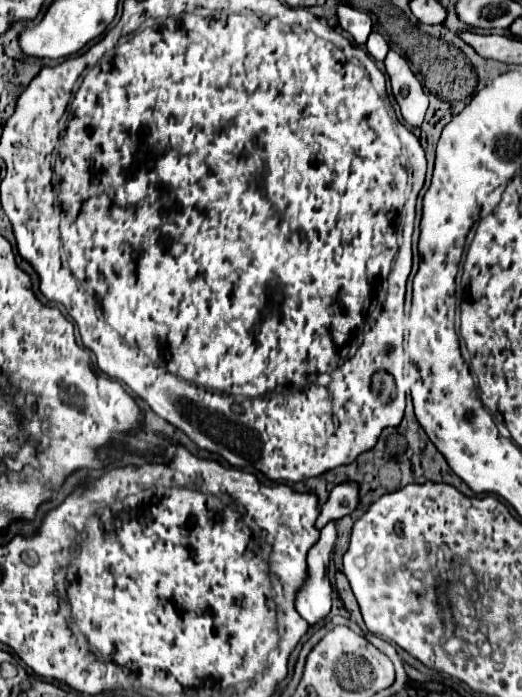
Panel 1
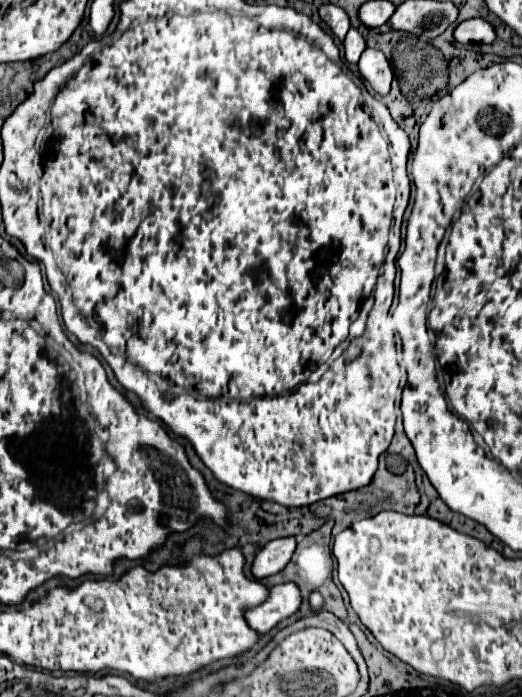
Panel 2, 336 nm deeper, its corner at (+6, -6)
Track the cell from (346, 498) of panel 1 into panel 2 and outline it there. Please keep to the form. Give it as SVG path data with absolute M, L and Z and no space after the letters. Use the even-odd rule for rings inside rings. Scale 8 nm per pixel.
M285 536L285 538L277 538L277 540L267 542L263 546L263 550L257 552L257 556L255 556L253 576L261 580L265 576L277 574L279 570L283 570L287 566L295 548L297 548L297 538L295 536Z

